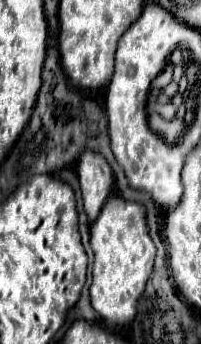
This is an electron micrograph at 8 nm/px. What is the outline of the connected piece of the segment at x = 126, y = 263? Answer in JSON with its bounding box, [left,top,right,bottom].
[90,195,156,327]

